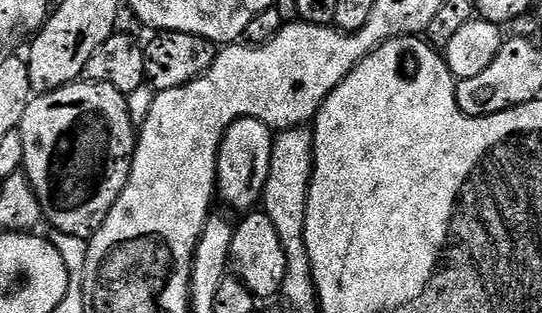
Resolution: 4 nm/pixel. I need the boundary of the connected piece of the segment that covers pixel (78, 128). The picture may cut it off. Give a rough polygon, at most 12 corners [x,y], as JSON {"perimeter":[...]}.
{"perimeter":[[35,95],[23,170],[57,231],[90,240],[125,189],[127,96]]}

